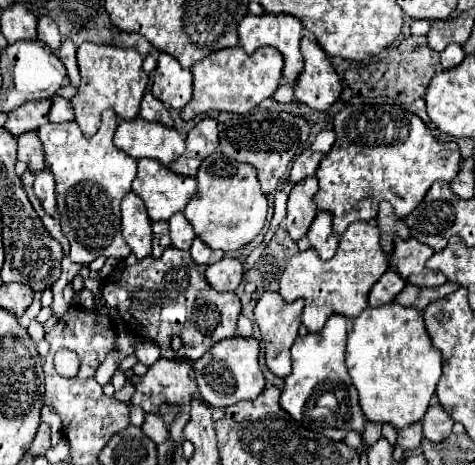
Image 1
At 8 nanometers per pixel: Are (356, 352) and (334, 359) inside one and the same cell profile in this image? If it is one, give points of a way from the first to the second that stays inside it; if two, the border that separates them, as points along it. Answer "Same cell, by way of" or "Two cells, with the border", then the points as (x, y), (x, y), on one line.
Two cells, with the border (350, 320), (345, 363), (348, 367), (349, 375), (352, 377), (353, 387), (356, 387), (357, 395), (359, 396), (361, 411), (363, 411), (368, 422)

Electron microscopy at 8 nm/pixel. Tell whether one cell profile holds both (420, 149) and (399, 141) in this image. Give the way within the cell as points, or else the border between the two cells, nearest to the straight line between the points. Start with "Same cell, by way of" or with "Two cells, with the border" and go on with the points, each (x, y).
Same cell, by way of (401, 148)

